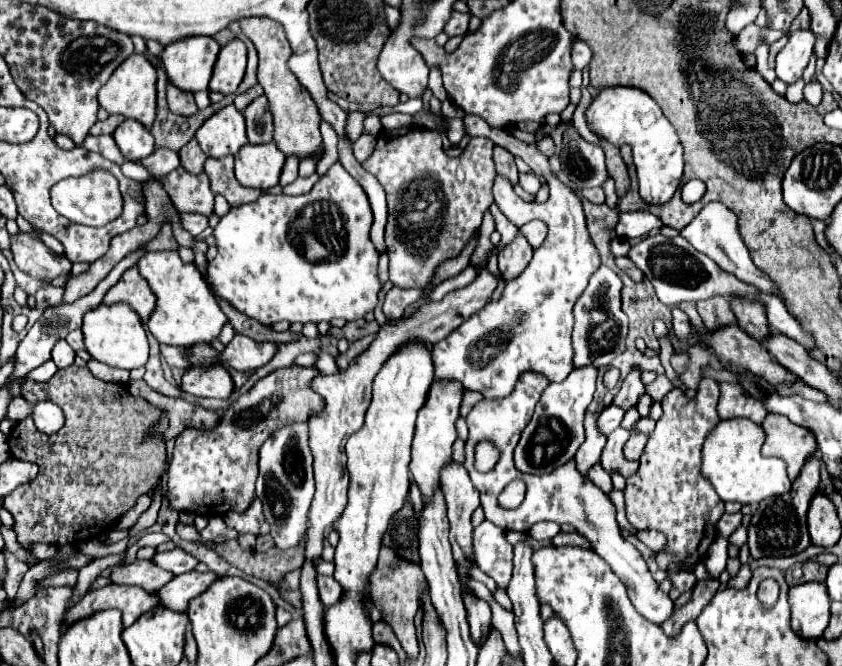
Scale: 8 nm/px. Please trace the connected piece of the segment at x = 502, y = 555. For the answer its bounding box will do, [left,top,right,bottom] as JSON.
[473,520,513,590]

